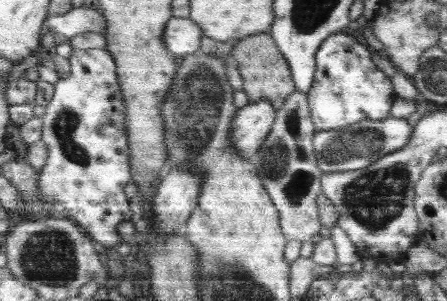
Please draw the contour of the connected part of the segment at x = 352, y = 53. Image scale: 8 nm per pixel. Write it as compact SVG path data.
M334 33L321 44L317 52L317 71L308 91L316 131L335 131L362 120L385 120L390 117L394 101L399 97L386 73L374 67L370 53L356 39L344 33Z

